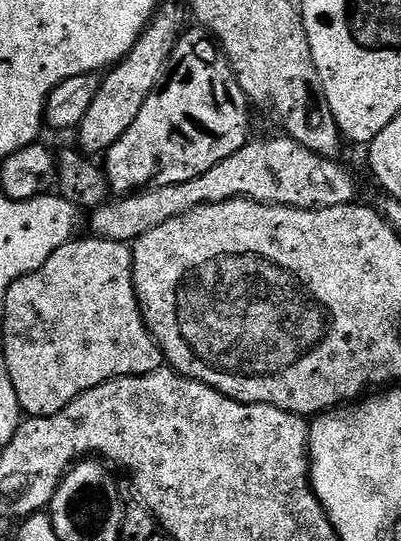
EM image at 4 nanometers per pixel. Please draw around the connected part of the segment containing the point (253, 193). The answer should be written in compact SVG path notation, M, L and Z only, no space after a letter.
M286 137L279 139L265 139L261 143L249 141L233 157L225 157L209 173L201 173L201 177L193 177L193 181L185 181L168 187L152 187L126 197L116 198L108 201L101 207L94 208L91 215L92 236L100 239L112 239L118 243L128 245L134 244L149 229L157 229L157 225L165 225L165 221L173 221L173 217L183 215L189 209L200 207L206 203L220 203L230 199L252 199L258 203L269 205L285 205L286 207L306 207L314 209L317 207L346 207L354 204L355 179L342 167L342 162L334 159L326 159L309 149L302 147L297 141Z

